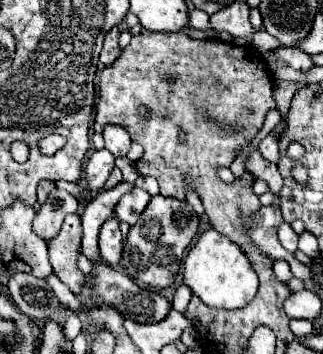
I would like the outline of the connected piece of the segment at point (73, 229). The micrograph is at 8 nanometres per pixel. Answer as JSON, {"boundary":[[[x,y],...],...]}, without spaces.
{"boundary":[[[78,214],[66,216],[58,236],[54,236],[48,242],[50,252],[50,264],[54,268],[54,274],[74,292],[82,292],[84,276],[76,266],[76,258],[80,252],[80,238],[82,238],[82,226]]]}

